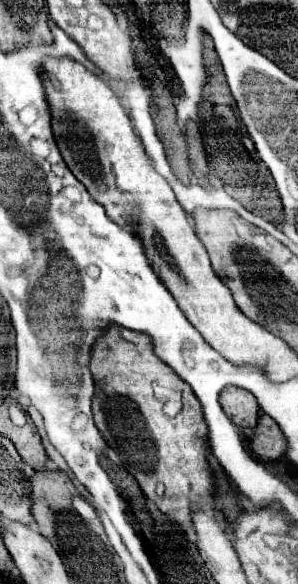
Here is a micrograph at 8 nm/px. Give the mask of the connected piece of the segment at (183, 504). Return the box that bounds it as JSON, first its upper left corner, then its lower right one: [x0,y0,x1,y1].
[89,325,215,531]

